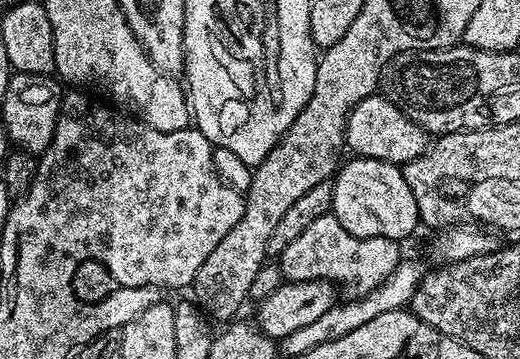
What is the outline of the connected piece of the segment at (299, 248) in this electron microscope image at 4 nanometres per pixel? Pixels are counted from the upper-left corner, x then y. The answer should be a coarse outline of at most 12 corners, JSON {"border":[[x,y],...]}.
{"border":[[332,212],[280,253],[288,281],[332,281],[354,298],[403,260],[391,239],[363,239]]}

